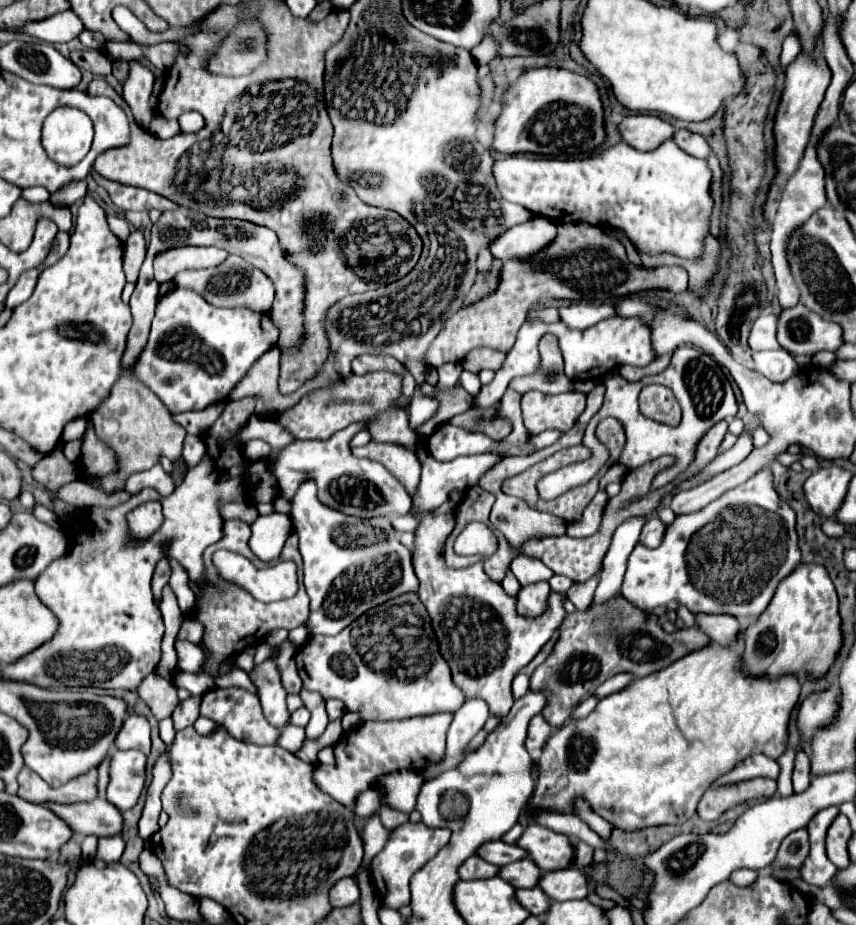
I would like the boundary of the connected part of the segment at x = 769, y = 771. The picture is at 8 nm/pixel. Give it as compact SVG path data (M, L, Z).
M752 755L738 763L730 773L722 775L716 783L736 783L736 781L746 781L754 777L770 777L778 779L780 775L780 765L778 761L766 757L766 755Z

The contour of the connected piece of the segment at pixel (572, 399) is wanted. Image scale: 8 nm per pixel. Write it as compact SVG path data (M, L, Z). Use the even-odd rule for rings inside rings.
M528 391L521 397L523 422L529 435L537 435L550 427L568 431L586 407L586 395L578 391L544 395Z

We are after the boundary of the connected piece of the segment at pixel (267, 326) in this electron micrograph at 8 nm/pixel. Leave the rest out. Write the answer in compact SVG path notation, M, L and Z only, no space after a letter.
M174 287L158 300L148 343L136 363L136 375L138 381L142 381L152 393L156 393L173 414L204 409L210 403L224 401L234 385L250 371L256 359L278 345L278 337L280 329L268 313L250 311L246 307L220 309L206 303L194 289Z

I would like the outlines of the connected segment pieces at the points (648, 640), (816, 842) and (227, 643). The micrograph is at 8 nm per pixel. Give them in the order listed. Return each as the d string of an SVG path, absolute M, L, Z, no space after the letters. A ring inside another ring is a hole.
M614 597L606 605L566 615L552 655L530 677L530 689L546 691L548 705L542 715L552 729L558 729L570 719L572 711L612 675L632 673L634 677L646 677L710 643L710 637L700 629L680 629L670 635L658 625L656 617L630 607L622 597Z
M828 807L822 809L814 819L808 823L808 833L810 833L810 859L806 859L802 871L802 879L810 885L824 887L830 883L836 875L836 865L828 859L826 854L825 837L830 823L836 819L838 807Z
M238 519L226 521L226 541L214 543L204 553L204 563L206 563L208 569L206 569L204 595L202 595L200 603L196 605L196 613L198 613L196 619L200 619L204 623L204 639L202 641L212 651L212 655L206 657L206 671L204 673L196 673L196 675L192 675L192 673L178 673L174 677L174 685L188 689L192 695L202 695L208 689L212 689L214 687L214 679L212 677L218 673L220 661L226 659L226 657L230 657L232 653L242 653L248 647L250 637L252 637L252 643L254 641L258 643L258 637L254 637L254 635L258 635L258 629L260 629L260 641L262 641L264 635L268 631L272 631L272 629L288 629L290 631L290 629L294 629L298 625L304 625L304 621L308 619L308 613L310 613L308 603L310 603L310 599L306 595L306 589L303 584L303 559L298 549L298 535L296 533L293 532L288 537L286 545L284 545L284 549L280 553L280 559L292 559L299 567L299 574L297 574L299 583L298 593L292 599L288 599L288 601L282 601L282 603L260 603L246 590L224 581L215 570L214 565L212 565L212 555L218 549L230 549L230 551L242 553L244 557L248 557L259 568L272 565L273 561L263 562L250 551L250 547L248 547L250 535L252 533L250 533L250 525L248 523L238 521Z

